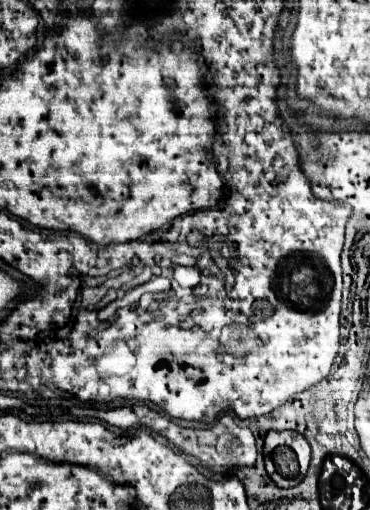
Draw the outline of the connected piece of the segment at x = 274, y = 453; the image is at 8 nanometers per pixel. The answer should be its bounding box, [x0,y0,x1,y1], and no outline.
[264,430,310,488]

